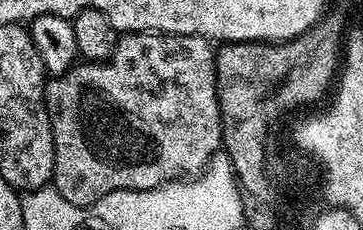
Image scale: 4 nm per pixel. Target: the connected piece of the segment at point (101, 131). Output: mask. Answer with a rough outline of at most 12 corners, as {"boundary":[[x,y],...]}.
{"boundary":[[125,33],[45,82],[52,188],[93,205],[222,148],[214,46]]}

